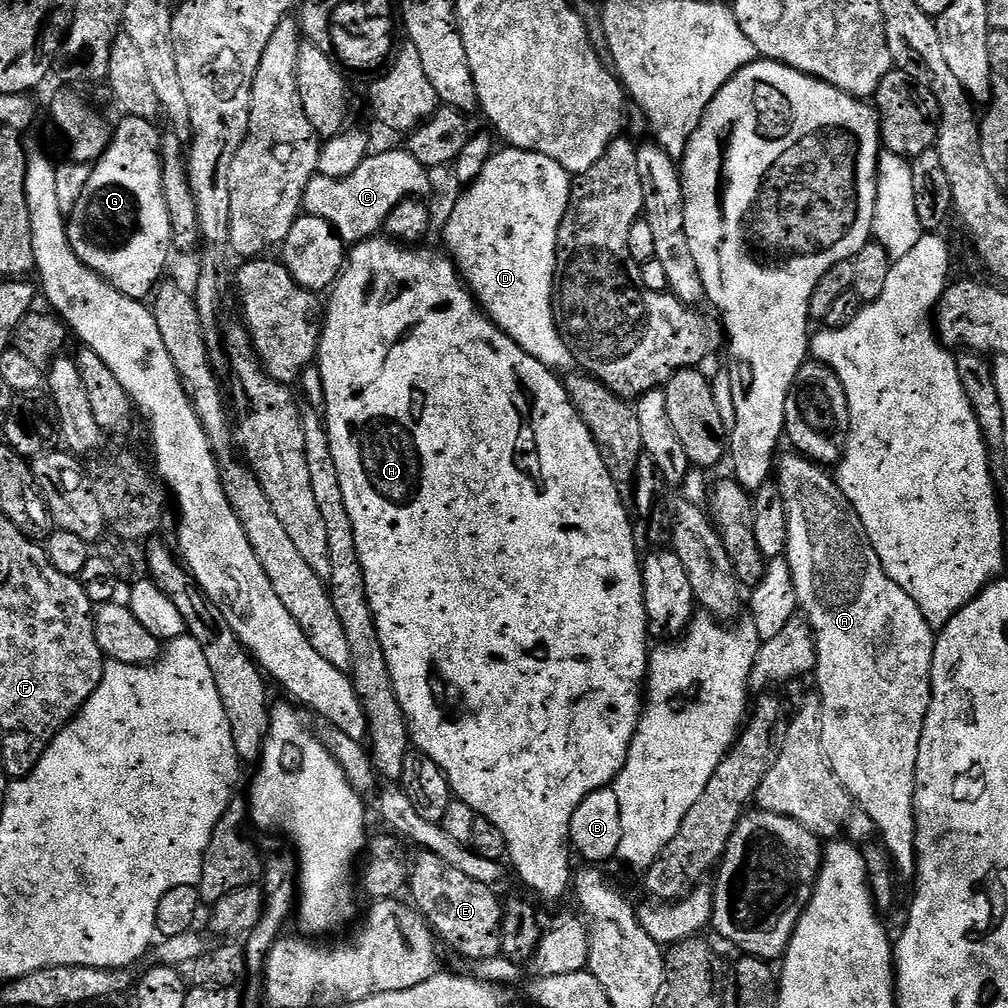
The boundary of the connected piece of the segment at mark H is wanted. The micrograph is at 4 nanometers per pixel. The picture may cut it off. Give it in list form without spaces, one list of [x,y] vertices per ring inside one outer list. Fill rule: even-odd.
[[[373,238],[362,240],[347,253],[344,271],[330,289],[332,301],[327,301],[324,314],[324,332],[320,335],[320,384],[324,387],[323,415],[326,417],[326,427],[330,438],[330,454],[334,458],[334,466],[338,466],[338,482],[342,482],[342,498],[346,498],[346,514],[350,514],[350,522],[354,522],[354,542],[358,546],[358,558],[362,562],[362,570],[366,578],[366,594],[370,598],[370,610],[374,614],[374,622],[378,630],[378,638],[382,642],[382,650],[386,654],[386,666],[390,666],[390,674],[394,682],[394,690],[398,694],[398,702],[408,720],[410,740],[419,751],[426,753],[431,760],[438,762],[438,766],[446,774],[448,785],[452,787],[452,795],[457,800],[466,802],[476,812],[481,820],[494,822],[498,830],[506,837],[508,843],[507,859],[512,860],[516,872],[521,880],[532,892],[537,892],[544,900],[560,900],[569,895],[570,885],[573,883],[573,869],[568,869],[574,861],[574,852],[570,847],[570,824],[578,806],[590,794],[599,788],[609,787],[615,781],[617,774],[628,760],[628,751],[640,725],[640,717],[646,699],[646,677],[648,675],[648,661],[650,659],[650,633],[646,606],[644,605],[644,587],[642,586],[641,557],[636,557],[638,545],[633,521],[630,512],[624,509],[625,497],[620,488],[610,478],[610,470],[606,470],[606,462],[600,453],[600,447],[594,442],[590,430],[582,422],[582,418],[574,410],[568,392],[564,389],[563,379],[553,369],[547,368],[538,358],[530,358],[518,342],[504,333],[500,327],[489,318],[487,312],[476,303],[476,297],[468,290],[467,284],[460,278],[456,265],[443,251],[435,252],[428,246],[405,246],[387,238]]]

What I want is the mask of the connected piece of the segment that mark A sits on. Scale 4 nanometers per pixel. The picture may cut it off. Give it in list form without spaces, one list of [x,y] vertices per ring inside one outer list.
[[[781,455],[778,460],[778,496],[782,507],[786,510],[788,519],[788,546],[786,549],[787,566],[792,571],[794,590],[797,594],[799,611],[806,617],[812,634],[816,638],[816,670],[814,679],[820,689],[820,705],[822,706],[822,746],[828,756],[834,774],[842,782],[842,786],[852,795],[858,807],[876,824],[879,839],[888,850],[889,856],[897,873],[900,872],[908,878],[916,875],[916,767],[918,766],[918,746],[922,742],[922,730],[928,717],[928,707],[932,701],[932,663],[934,662],[934,646],[937,633],[926,622],[922,610],[918,610],[918,602],[898,586],[886,574],[870,538],[866,534],[866,526],[862,526],[862,518],[854,510],[852,503],[840,488],[835,479],[827,476],[823,467],[817,466],[813,461],[799,455]]]

